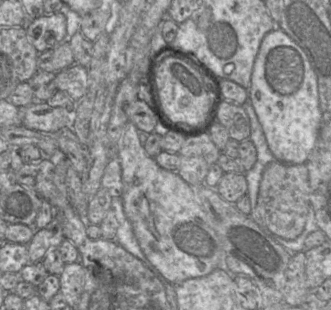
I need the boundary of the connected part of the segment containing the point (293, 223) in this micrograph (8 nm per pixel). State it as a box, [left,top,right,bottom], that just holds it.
[257,160,310,239]

